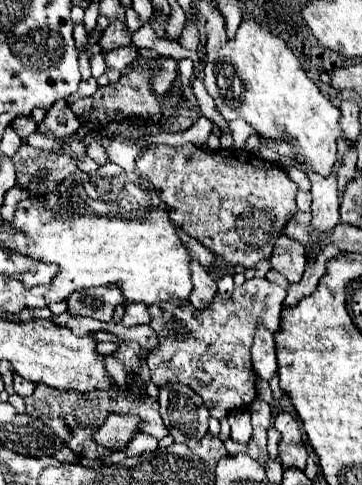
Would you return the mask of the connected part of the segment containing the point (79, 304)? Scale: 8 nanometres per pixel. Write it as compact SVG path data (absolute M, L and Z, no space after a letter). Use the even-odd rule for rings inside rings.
M103 285L103 287L91 287L75 291L69 299L69 313L81 315L81 317L93 317L99 321L111 321L113 309L117 305L123 305L125 297L119 289L119 285Z

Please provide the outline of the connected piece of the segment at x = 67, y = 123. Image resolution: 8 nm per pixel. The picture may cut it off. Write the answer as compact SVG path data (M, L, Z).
M65 99L65 101L57 101L57 103L47 111L47 117L45 117L45 121L37 127L37 131L39 131L41 135L53 133L55 137L67 137L67 135L73 135L79 127L81 127L81 121L79 121L79 117L69 109L69 103L67 103L67 99Z

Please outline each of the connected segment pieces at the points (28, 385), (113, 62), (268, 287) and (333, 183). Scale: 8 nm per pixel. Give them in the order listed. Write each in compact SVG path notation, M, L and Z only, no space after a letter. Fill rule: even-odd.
M15 375L15 377L13 377L13 389L15 389L17 395L21 395L21 397L29 397L29 395L33 395L33 391L35 391L35 383L25 381L23 377Z
M125 45L125 47L117 47L105 53L105 63L107 67L113 67L117 71L123 71L125 67L129 67L133 61L139 59L139 49L135 45Z
M247 279L233 291L233 299L225 301L217 297L217 307L209 307L201 313L191 303L173 305L155 303L149 307L153 317L151 327L159 337L159 345L149 351L147 365L151 369L151 381L157 387L169 383L183 383L199 393L215 419L223 419L231 409L245 409L257 397L255 373L251 367L251 345L257 323L263 323L269 331L277 331L281 323L285 289L267 279Z
M297 165L313 183L313 227L317 231L331 231L339 223L339 187L337 187L337 175L331 173L327 177L315 173L313 169L303 169L303 165Z

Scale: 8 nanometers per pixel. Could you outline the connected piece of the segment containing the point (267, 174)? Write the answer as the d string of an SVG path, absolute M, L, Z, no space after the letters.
M151 143L137 157L137 169L153 183L159 197L169 205L173 213L173 221L179 225L177 215L185 217L187 223L181 225L181 229L189 237L209 247L213 253L221 255L231 265L253 267L259 259L271 257L273 241L277 241L277 237L283 235L283 229L291 219L291 213L295 213L297 209L295 195L299 191L299 185L291 181L281 167L269 165L267 161L255 157L249 151L235 151L235 149L213 151L213 149L197 147L193 143L181 147Z

